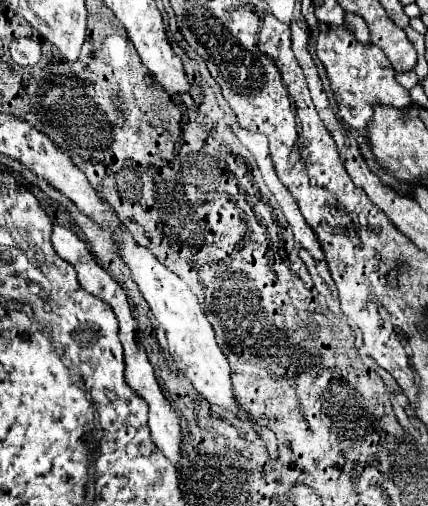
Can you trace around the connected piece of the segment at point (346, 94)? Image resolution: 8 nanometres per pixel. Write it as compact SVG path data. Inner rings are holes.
M320 23L320 35L316 39L316 55L330 79L330 87L338 103L338 113L342 121L348 123L350 127L364 131L368 119L372 119L374 103L384 103L394 107L406 107L412 103L410 93L396 81L394 77L396 71L392 69L384 51L372 43L370 45L358 43L352 37L352 33L346 31L344 27L332 27L328 23Z

